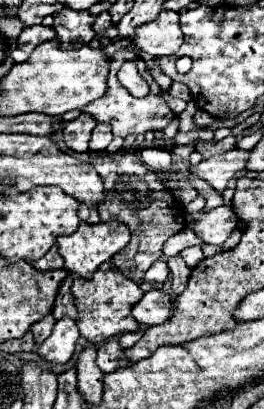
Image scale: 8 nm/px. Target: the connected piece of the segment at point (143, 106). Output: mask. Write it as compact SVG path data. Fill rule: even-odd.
M120 49L112 61L110 61L110 71L108 71L108 89L104 93L104 97L88 103L84 109L84 113L88 113L90 117L94 117L98 123L108 123L112 127L112 133L118 135L118 137L126 137L126 135L142 135L142 133L148 133L148 131L158 131L158 129L164 129L172 119L174 119L174 113L170 111L170 107L164 103L164 99L160 97L160 89L154 85L152 81L152 75L150 71L146 69L146 63L137 56L136 51L126 51L126 49ZM126 61L134 61L138 65L138 71L142 73L144 79L148 79L150 83L150 95L146 95L144 99L136 99L128 93L128 89L124 89L116 77L118 69L122 67L122 63Z

